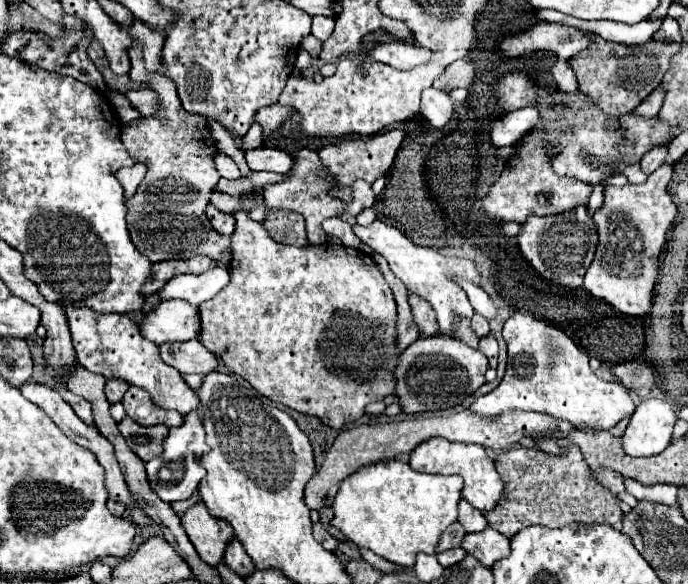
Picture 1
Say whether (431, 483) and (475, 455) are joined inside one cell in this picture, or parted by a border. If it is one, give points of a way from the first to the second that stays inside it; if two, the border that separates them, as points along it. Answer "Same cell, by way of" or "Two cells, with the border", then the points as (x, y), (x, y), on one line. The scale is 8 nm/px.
Two cells, with the border (408, 463), (409, 466), (411, 466), (411, 468), (415, 470), (415, 472), (462, 476), (464, 480), (464, 486), (462, 489), (462, 499)

